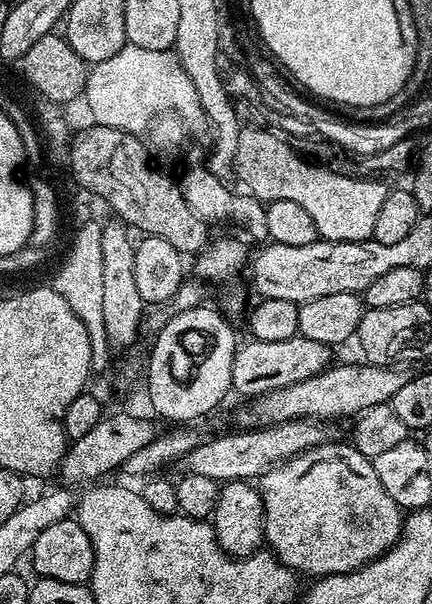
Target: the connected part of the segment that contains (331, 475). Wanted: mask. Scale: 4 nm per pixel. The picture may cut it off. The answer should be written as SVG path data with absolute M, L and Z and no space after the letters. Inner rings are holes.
M325 442L314 446L294 458L290 458L285 464L277 464L276 467L271 468L264 476L259 477L258 487L260 497L264 503L264 538L267 547L273 556L278 557L283 564L297 574L305 572L306 575L312 576L311 578L319 578L321 576L353 572L354 569L361 568L362 565L369 564L372 560L377 560L379 556L390 551L400 541L400 533L404 527L402 510L394 502L394 498L390 498L390 494L386 494L386 490L382 487L382 482L374 470L371 459L362 455L356 448L353 448L351 443L331 444L331 442Z

